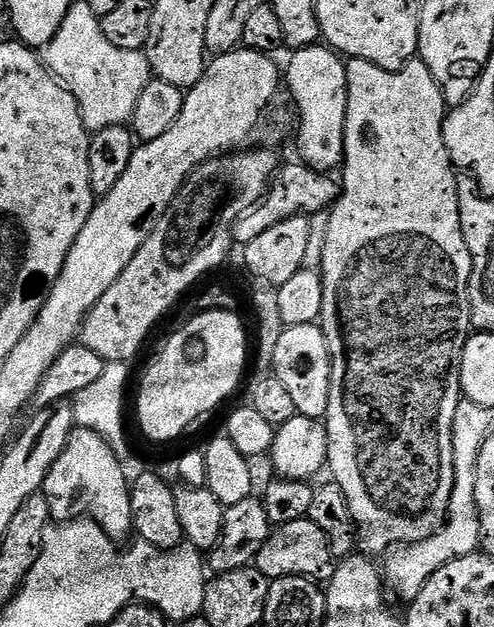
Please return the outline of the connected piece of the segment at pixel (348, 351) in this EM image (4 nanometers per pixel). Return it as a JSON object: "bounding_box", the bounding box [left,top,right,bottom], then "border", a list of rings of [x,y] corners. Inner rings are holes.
{"bounding_box":[318,59,474,557],"border":[[[348,59],[347,64],[346,81],[348,82],[348,104],[346,105],[346,133],[344,134],[344,162],[342,164],[344,179],[342,178],[340,198],[332,204],[326,215],[328,224],[324,227],[324,248],[320,251],[321,259],[320,264],[318,264],[320,280],[324,286],[324,292],[322,293],[322,313],[318,320],[318,326],[324,330],[324,336],[330,345],[330,357],[332,358],[332,372],[330,373],[330,405],[328,406],[328,414],[326,416],[326,426],[328,428],[328,461],[326,467],[327,470],[332,470],[331,478],[340,486],[342,493],[346,493],[346,497],[348,498],[350,513],[356,522],[356,537],[359,550],[363,552],[365,556],[377,557],[376,555],[381,554],[380,556],[383,556],[385,553],[391,552],[401,545],[422,542],[423,539],[430,537],[435,531],[440,530],[448,518],[448,502],[454,493],[454,481],[456,480],[456,474],[454,473],[454,441],[452,440],[452,430],[454,429],[454,413],[458,409],[458,405],[462,398],[460,389],[460,358],[464,352],[464,346],[468,344],[469,338],[474,331],[472,325],[472,302],[468,296],[468,282],[470,281],[470,273],[472,272],[472,258],[470,257],[470,249],[466,249],[466,237],[462,233],[462,221],[460,220],[460,210],[458,209],[458,189],[456,188],[456,176],[458,171],[452,162],[450,153],[446,149],[446,141],[444,140],[444,121],[446,118],[444,94],[440,91],[440,86],[434,81],[430,69],[426,69],[426,65],[419,61],[408,63],[400,71],[387,71],[381,67],[375,67],[370,61],[362,61],[361,59]]]}

